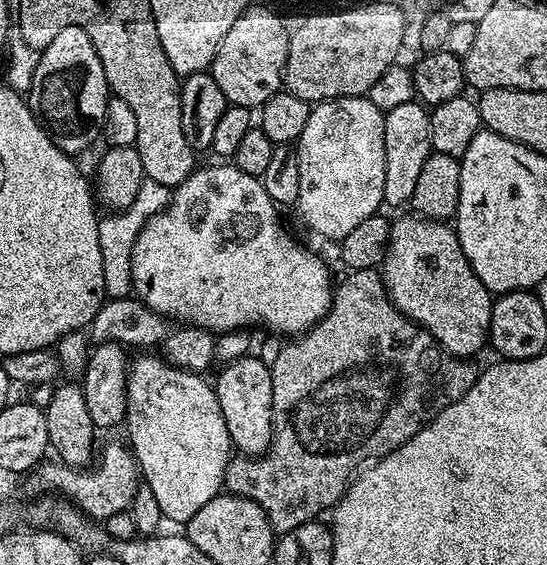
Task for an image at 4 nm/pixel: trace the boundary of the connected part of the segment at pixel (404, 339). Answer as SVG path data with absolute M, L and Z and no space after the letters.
M353 269L347 275L349 277L341 285L339 282L335 286L332 294L332 306L329 307L325 317L307 333L301 333L285 340L288 342L277 351L276 358L271 358L272 442L270 447L259 457L233 456L224 472L224 489L258 503L258 507L262 507L262 511L266 511L272 528L277 534L294 531L298 527L302 527L302 523L315 521L321 515L335 509L336 504L344 498L344 492L348 490L348 486L352 484L361 467L385 457L387 453L392 453L398 447L402 447L402 443L406 443L414 435L418 435L418 431L422 431L422 427L430 424L439 413L446 411L446 407L450 407L450 403L458 403L458 399L462 399L462 395L466 395L466 391L470 391L470 387L474 387L478 376L478 369L472 366L471 360L461 359L454 356L453 353L448 353L417 321L411 321L396 306L388 295L388 287L384 284L380 269Z

